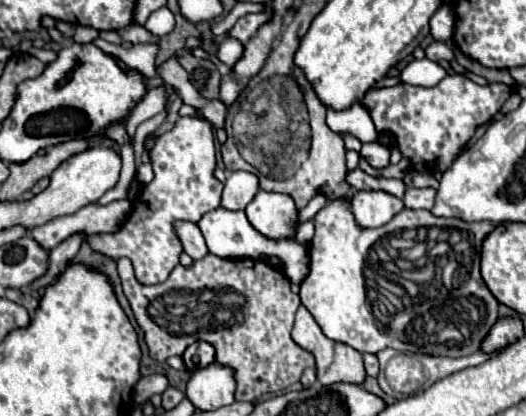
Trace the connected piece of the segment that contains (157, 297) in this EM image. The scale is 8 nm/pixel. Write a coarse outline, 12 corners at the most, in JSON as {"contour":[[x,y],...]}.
{"contour":[[214,254],[144,286],[118,262],[158,362],[194,340],[236,400],[314,366],[298,294],[262,260]]}

